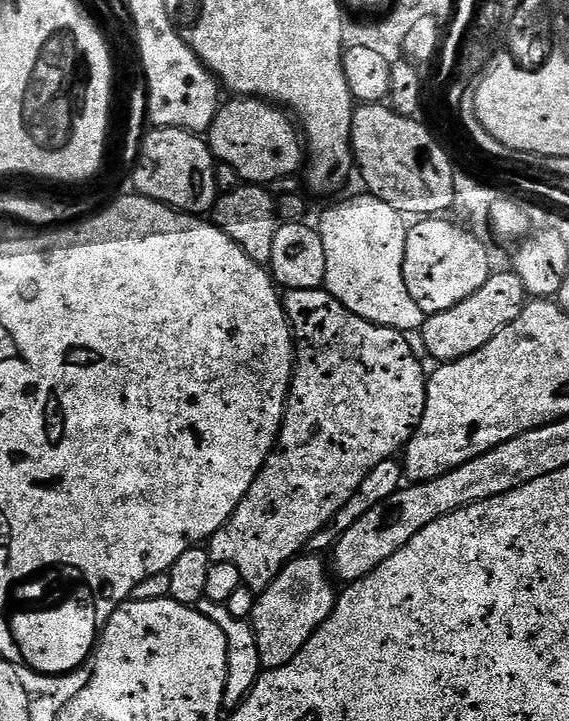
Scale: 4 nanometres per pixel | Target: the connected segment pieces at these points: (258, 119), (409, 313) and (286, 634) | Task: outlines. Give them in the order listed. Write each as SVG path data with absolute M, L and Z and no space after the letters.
M241 96L221 103L216 117L206 133L209 148L217 161L238 170L241 181L272 186L283 176L301 171L306 160L306 148L297 121L283 107L255 96Z
M363 195L340 200L320 216L318 231L322 247L326 249L323 289L342 302L346 310L358 314L358 318L366 318L366 322L405 334L415 333L423 328L426 317L422 310L418 310L418 302L410 298L406 278L402 278L409 229L406 217L394 210L394 206L382 202L382 198Z
M301 554L296 559L291 560L282 571L274 578L274 582L269 588L265 588L256 598L256 604L252 608L250 623L254 634L258 638L258 654L260 663L265 669L286 666L306 646L306 642L326 622L332 617L332 612L336 608L338 599L338 588L330 575L330 568L316 556Z

